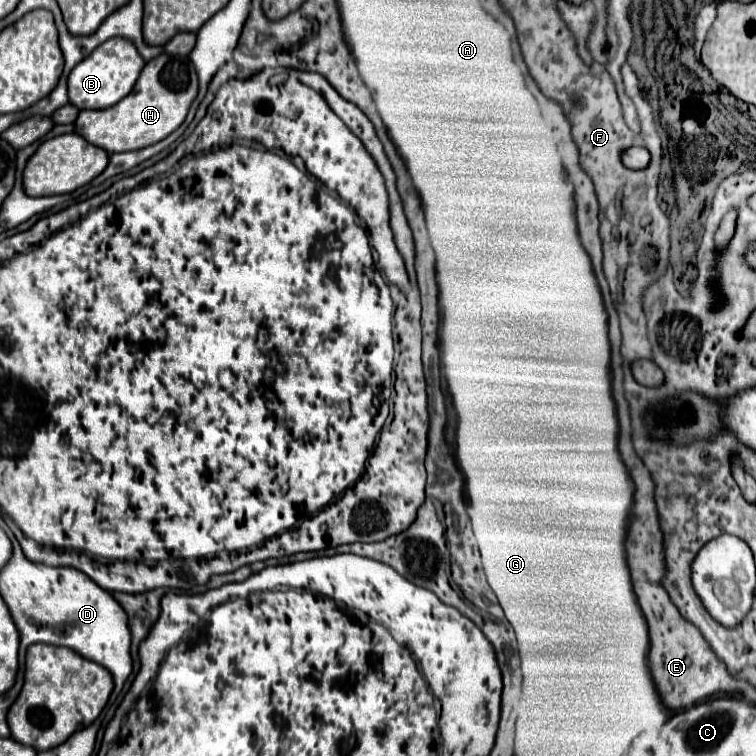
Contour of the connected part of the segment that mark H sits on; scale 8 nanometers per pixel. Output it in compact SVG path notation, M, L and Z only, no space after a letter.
M160 54L146 62L132 92L118 104L104 110L82 110L74 122L74 132L108 154L140 150L172 134L184 122L196 94L198 80L192 62L186 56Z

